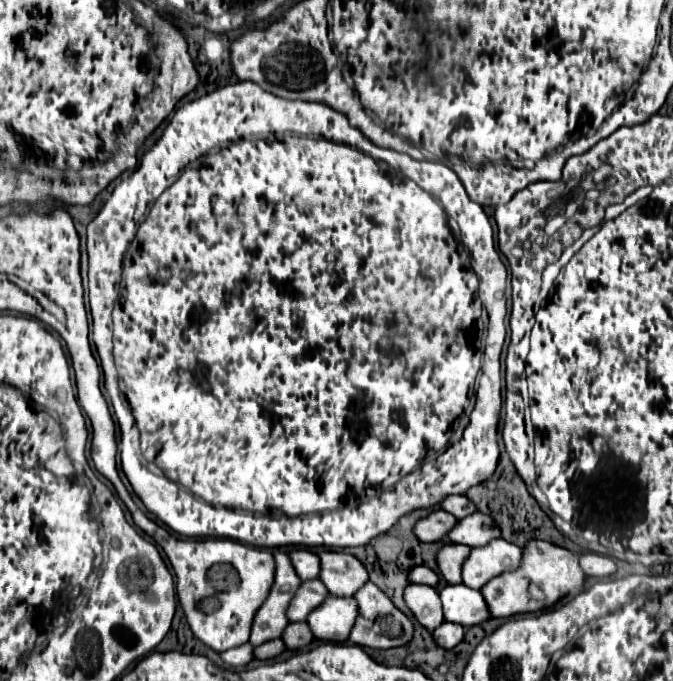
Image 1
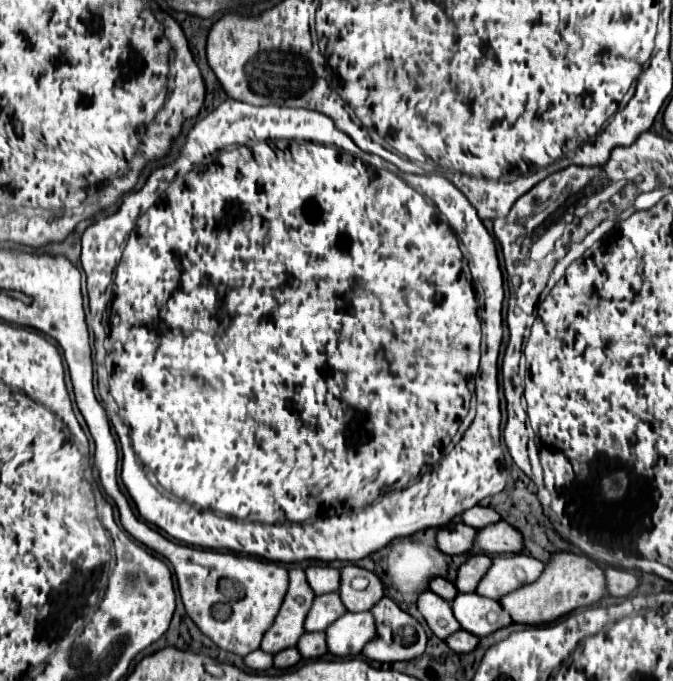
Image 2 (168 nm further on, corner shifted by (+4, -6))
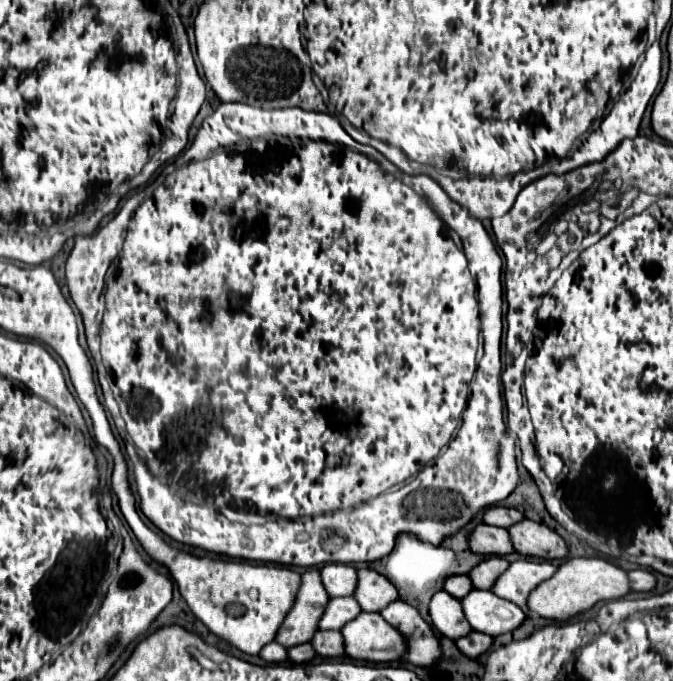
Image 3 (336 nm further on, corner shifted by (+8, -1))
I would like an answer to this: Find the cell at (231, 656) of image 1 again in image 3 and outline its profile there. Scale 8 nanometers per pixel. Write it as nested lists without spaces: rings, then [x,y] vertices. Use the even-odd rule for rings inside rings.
[[[268,643],[262,647],[262,651],[258,653],[260,659],[268,661],[268,663],[284,663],[286,661],[286,647],[280,647],[280,643]]]

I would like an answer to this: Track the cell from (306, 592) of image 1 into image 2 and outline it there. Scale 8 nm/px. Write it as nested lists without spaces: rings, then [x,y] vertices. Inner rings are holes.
[[[324,594],[324,596],[316,596],[312,610],[304,622],[308,632],[322,632],[328,628],[328,624],[336,622],[340,616],[344,616],[344,612],[348,612],[340,600],[338,594]]]

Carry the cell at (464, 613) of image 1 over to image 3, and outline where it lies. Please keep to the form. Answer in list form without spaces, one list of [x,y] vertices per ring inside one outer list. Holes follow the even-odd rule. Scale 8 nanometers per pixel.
[[[472,589],[460,603],[470,627],[492,637],[516,629],[526,619],[526,613],[518,605],[500,599],[490,591]]]

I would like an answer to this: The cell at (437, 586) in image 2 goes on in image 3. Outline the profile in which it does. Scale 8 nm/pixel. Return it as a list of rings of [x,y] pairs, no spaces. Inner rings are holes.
[[[452,575],[444,581],[444,591],[456,599],[462,599],[468,595],[468,591],[472,591],[472,583],[468,583],[466,575]]]

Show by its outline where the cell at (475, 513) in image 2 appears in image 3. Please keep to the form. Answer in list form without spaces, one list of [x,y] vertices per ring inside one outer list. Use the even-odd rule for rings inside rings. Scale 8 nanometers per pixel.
[[[488,507],[482,515],[482,521],[486,525],[496,525],[496,527],[510,527],[512,523],[524,519],[520,511],[508,509],[508,507]]]

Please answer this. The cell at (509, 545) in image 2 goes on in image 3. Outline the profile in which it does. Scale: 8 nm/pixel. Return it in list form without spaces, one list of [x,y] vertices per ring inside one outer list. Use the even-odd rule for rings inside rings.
[[[522,519],[510,525],[506,531],[510,533],[510,541],[520,555],[534,555],[542,559],[562,559],[568,555],[568,547],[562,537],[558,537],[546,525]]]

